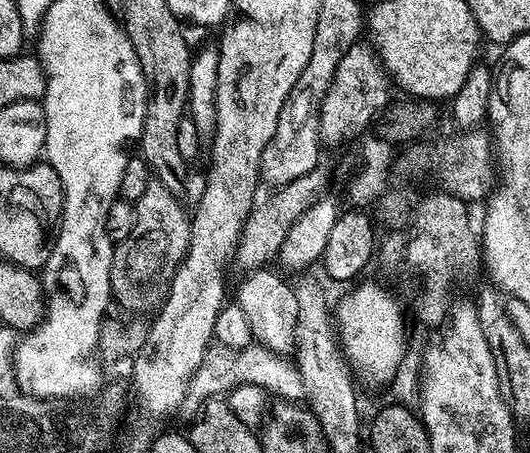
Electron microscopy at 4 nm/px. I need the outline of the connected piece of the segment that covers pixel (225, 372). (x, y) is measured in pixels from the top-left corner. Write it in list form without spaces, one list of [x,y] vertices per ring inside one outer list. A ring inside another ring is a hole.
[[[256,341],[243,349],[227,349],[211,345],[207,353],[203,353],[203,361],[199,361],[199,369],[195,369],[195,377],[191,377],[184,410],[190,413],[196,412],[205,400],[224,396],[239,385],[255,385],[270,396],[277,395],[273,397],[281,401],[300,400],[305,395],[305,385],[296,362],[292,358],[285,358],[289,357]]]

